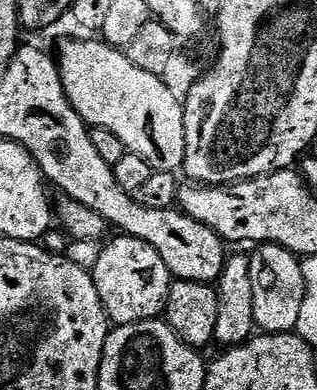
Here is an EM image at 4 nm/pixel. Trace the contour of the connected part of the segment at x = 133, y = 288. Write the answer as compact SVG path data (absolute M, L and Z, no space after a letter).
M123 233L115 237L101 246L98 261L90 268L109 320L116 325L134 325L138 321L161 318L174 282L170 269L166 269L166 261L146 241Z

